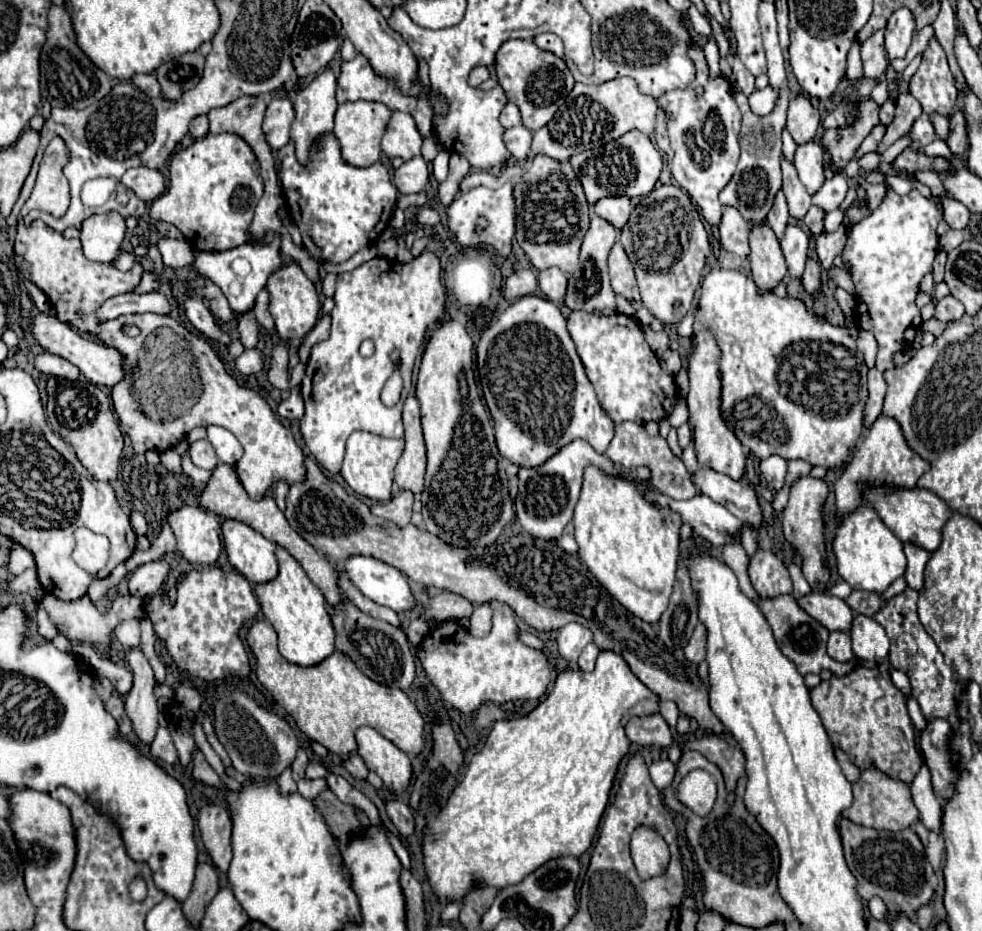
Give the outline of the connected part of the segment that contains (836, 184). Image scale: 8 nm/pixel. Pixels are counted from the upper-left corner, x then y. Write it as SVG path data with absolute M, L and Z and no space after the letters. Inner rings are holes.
M837 173L833 179L827 179L825 185L813 195L813 203L817 203L821 209L837 209L843 203L847 189L847 179Z

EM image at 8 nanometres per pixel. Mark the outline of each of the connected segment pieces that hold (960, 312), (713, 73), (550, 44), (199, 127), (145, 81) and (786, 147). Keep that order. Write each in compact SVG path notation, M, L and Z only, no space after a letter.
M947 295L943 297L937 307L935 307L935 317L943 323L949 323L949 321L957 321L965 315L965 307L961 301L957 301L953 295Z
M709 39L709 43L705 45L705 59L707 59L707 67L709 67L709 79L719 77L721 69L719 69L719 51L715 41Z
M543 33L539 35L539 37L535 39L535 45L537 45L539 49L543 49L543 51L551 51L553 55L565 59L565 55L563 55L563 42L553 33Z
M199 115L191 121L189 125L189 133L195 137L195 139L201 139L209 133L209 123L207 123L207 115Z
M151 73L151 75L135 75L135 77L131 79L131 83L137 85L137 87L139 87L143 93L147 93L149 97L159 97L159 95L161 95L161 85L159 85L155 73Z
M785 129L785 131L783 131L783 155L785 155L785 159L787 159L789 163L793 163L795 149L797 149L797 145L795 145L795 141L791 139L791 135L787 135L787 129Z

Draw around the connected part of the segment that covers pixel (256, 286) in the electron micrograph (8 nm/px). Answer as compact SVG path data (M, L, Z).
M275 234L272 243L267 243L263 247L255 247L255 245L243 245L243 247L235 247L231 251L223 251L223 253L203 253L203 251L195 251L193 255L193 263L191 267L203 277L209 279L211 283L215 283L223 295L229 301L231 311L243 315L247 311L253 309L255 299L259 295L259 291L265 287L267 279L279 271L283 267L283 257L281 257L280 249L281 237Z

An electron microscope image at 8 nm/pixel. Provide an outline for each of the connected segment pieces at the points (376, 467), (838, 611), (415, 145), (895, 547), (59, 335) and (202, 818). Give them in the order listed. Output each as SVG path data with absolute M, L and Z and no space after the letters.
M355 431L349 435L345 443L345 459L343 459L341 475L357 495L369 497L373 501L389 501L393 469L397 465L397 459L403 453L403 447L405 447L403 439L387 439L387 437L367 433L367 431Z
M811 593L801 597L797 603L829 631L851 631L855 613L843 599L831 597L827 593Z
M393 111L387 123L385 135L381 137L383 153L391 159L401 157L403 161L409 161L421 155L421 143L423 143L423 137L415 127L413 115L403 111Z
M861 507L859 511L843 517L843 525L835 527L833 551L837 557L839 575L853 589L861 591L883 593L907 569L903 541L897 539L891 529L887 529L887 525L881 521L873 507Z
M49 309L47 313L33 315L31 333L33 333L35 341L43 347L43 351L67 359L69 363L73 363L95 385L113 387L123 377L123 367L121 367L123 365L123 357L119 355L119 351L115 351L113 347L107 347L107 345L99 345L97 341L83 339L67 321L61 321L53 309Z
M205 805L199 811L199 829L205 849L219 871L227 871L231 863L231 817L221 805Z

